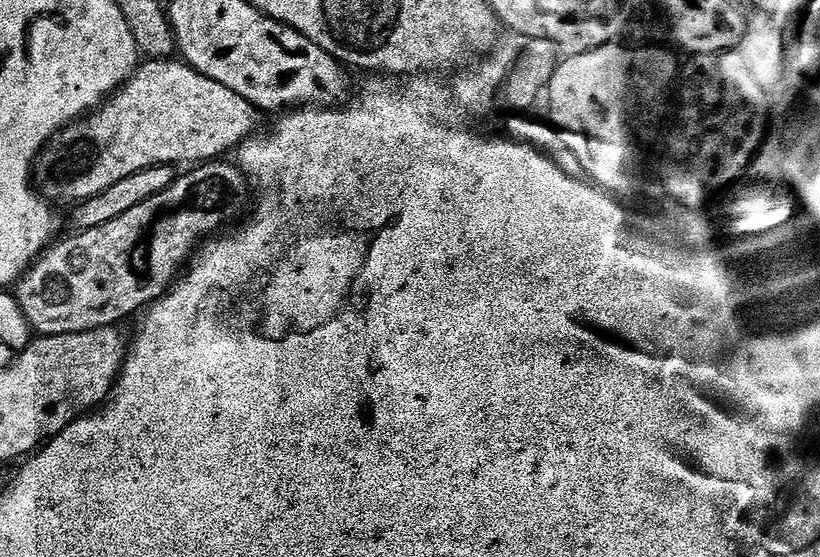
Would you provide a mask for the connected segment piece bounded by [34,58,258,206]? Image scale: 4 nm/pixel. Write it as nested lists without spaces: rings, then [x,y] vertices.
[[[176,58],[148,60],[141,63],[124,85],[99,108],[79,120],[73,120],[44,145],[34,161],[34,184],[39,195],[53,206],[80,206],[85,203],[83,200],[95,201],[96,196],[110,190],[114,182],[122,182],[122,178],[130,178],[130,174],[138,174],[138,170],[163,164],[199,166],[227,157],[224,155],[228,151],[231,153],[239,149],[257,131],[256,117],[256,107],[246,98],[213,78],[204,77],[191,65]]]

